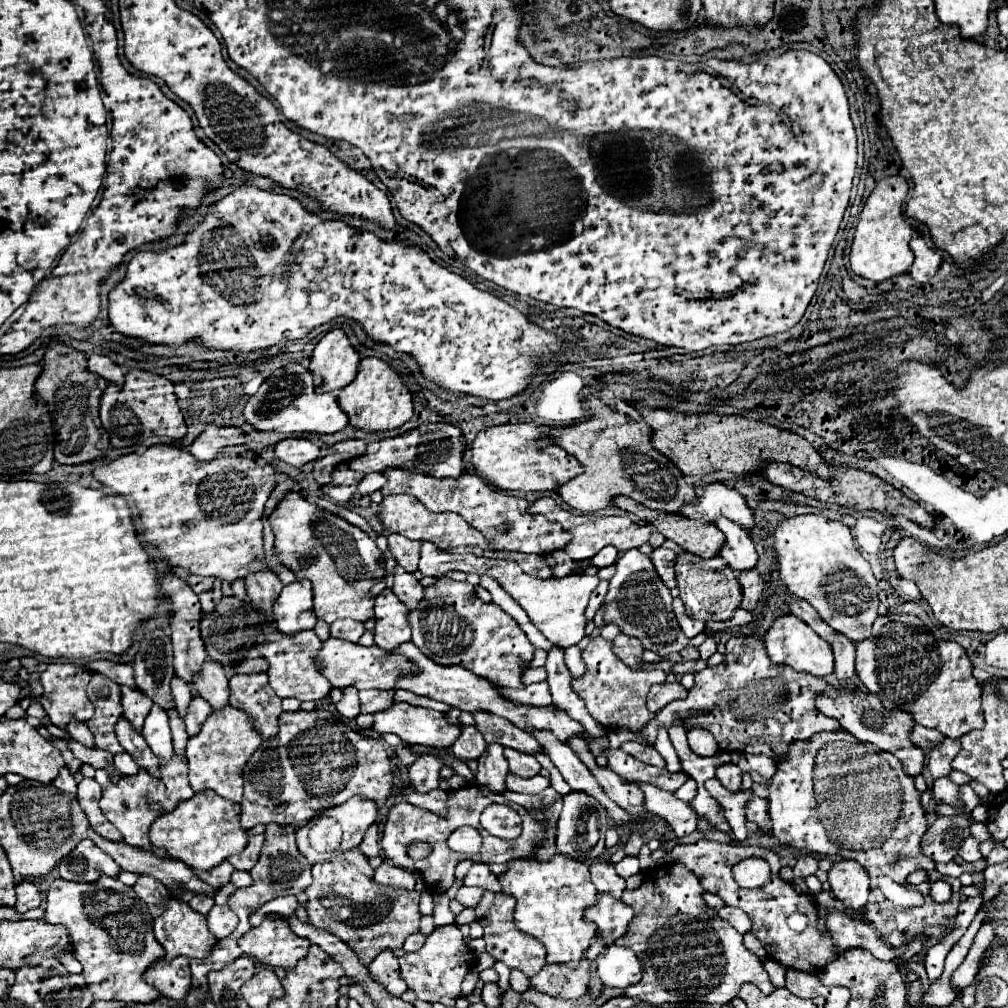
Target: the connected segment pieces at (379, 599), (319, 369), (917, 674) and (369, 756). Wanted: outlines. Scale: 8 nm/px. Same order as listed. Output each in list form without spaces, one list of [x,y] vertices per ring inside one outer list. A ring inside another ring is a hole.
[[[384,588],[382,594],[374,598],[376,606],[376,630],[374,630],[374,642],[382,650],[392,650],[402,642],[410,640],[410,626],[406,622],[406,604],[398,602],[398,596]]]
[[[334,328],[324,334],[316,344],[308,370],[314,374],[316,390],[330,392],[344,388],[352,382],[358,372],[360,354],[350,344],[350,338],[344,330]]]
[[[882,614],[872,626],[872,636],[856,644],[856,676],[862,686],[876,694],[886,710],[904,710],[912,714],[916,724],[938,728],[944,736],[960,738],[970,730],[984,726],[984,714],[980,706],[980,682],[972,676],[972,662],[966,650],[950,640],[934,638],[918,616],[910,614]]]
[[[326,710],[282,712],[278,718],[278,734],[270,738],[270,742],[262,742],[256,754],[246,762],[242,776],[244,798],[240,824],[244,828],[270,822],[300,828],[322,810],[338,806],[356,794],[382,806],[392,792],[390,756],[384,742],[380,738],[362,736],[342,720],[334,718],[326,722]]]

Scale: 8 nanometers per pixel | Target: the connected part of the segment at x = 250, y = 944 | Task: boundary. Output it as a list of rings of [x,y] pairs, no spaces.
[[[268,916],[260,926],[250,928],[238,940],[238,946],[246,956],[252,956],[266,966],[288,970],[306,956],[310,940],[296,936],[286,918]]]

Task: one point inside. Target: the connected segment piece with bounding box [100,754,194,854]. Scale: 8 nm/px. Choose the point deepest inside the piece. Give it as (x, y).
(127, 804)

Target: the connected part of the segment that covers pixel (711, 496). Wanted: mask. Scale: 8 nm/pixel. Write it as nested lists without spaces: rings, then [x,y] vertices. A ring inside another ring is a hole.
[[[712,482],[704,486],[702,494],[698,494],[698,500],[682,506],[680,514],[702,522],[714,522],[718,516],[726,516],[742,524],[746,530],[754,524],[752,510],[748,508],[746,500],[734,488],[722,482]]]

